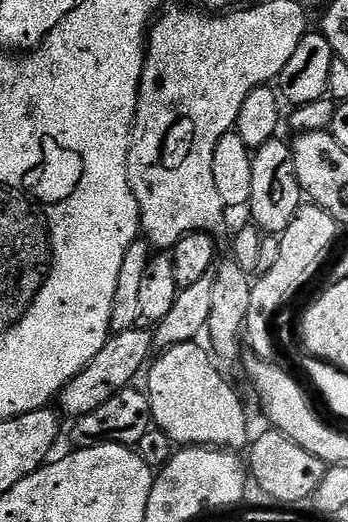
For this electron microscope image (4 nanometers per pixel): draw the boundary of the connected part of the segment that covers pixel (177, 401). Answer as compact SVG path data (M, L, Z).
M193 341L180 343L171 349L161 350L153 358L152 364L145 374L147 377L144 392L150 398L154 425L168 440L175 441L175 446L178 447L204 445L231 451L245 450L252 437L250 425L246 422L246 409L242 406L237 391L226 382L225 375L214 366L215 358L205 348L202 350L200 346L201 344Z

